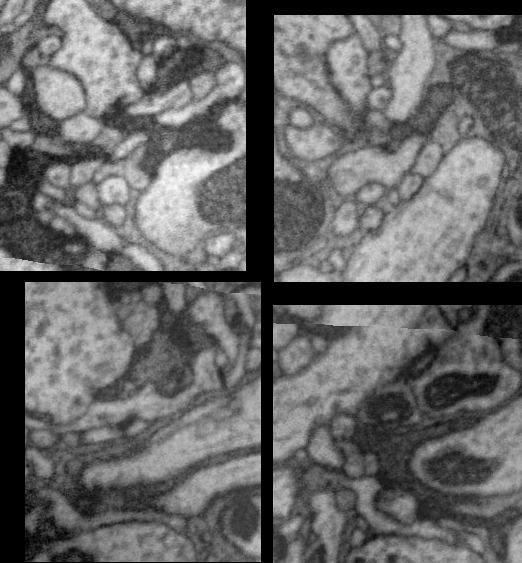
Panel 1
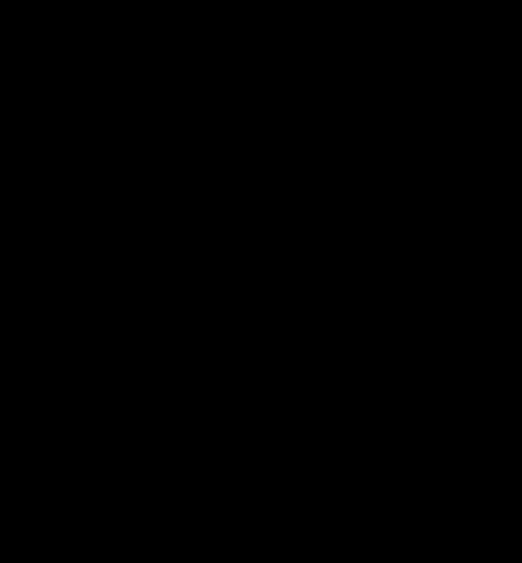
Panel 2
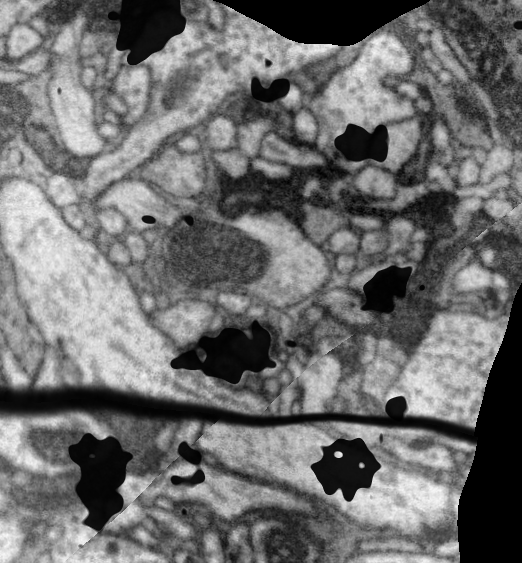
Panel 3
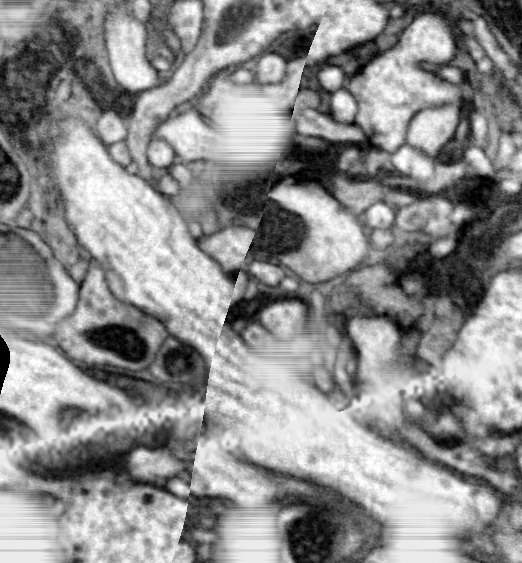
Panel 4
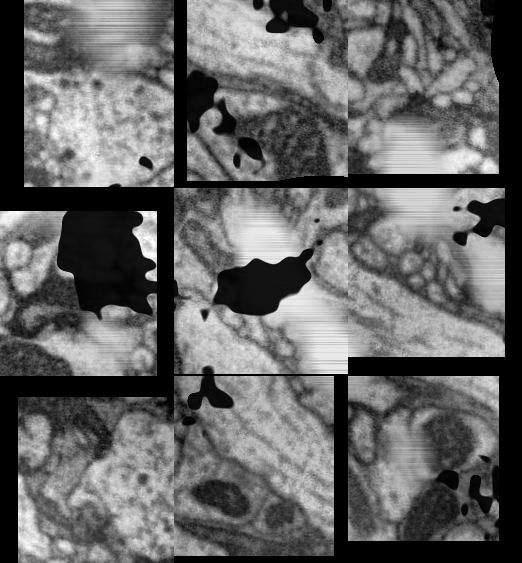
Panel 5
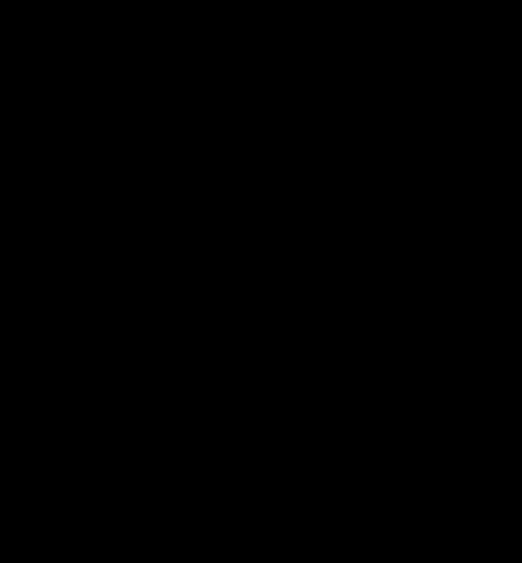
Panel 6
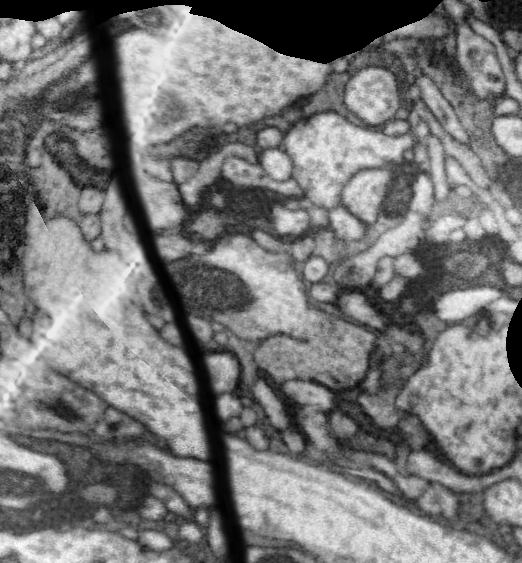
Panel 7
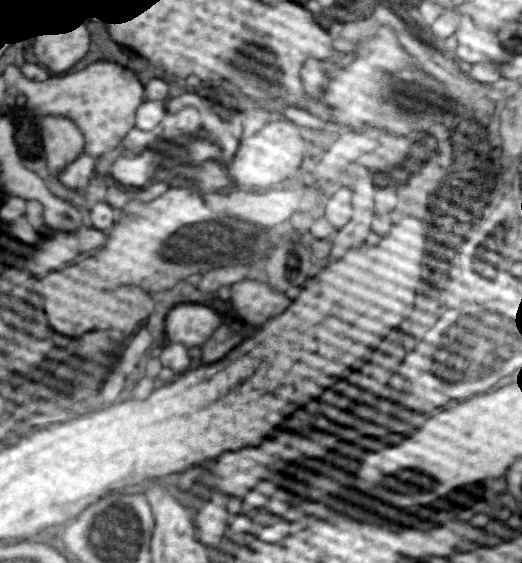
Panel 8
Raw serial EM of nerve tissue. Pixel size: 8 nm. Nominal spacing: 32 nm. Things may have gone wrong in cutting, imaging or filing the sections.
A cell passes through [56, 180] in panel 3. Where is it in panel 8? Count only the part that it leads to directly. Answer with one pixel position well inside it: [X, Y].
[386, 200]

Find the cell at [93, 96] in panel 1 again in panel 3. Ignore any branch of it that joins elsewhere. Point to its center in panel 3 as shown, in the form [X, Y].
[349, 109]

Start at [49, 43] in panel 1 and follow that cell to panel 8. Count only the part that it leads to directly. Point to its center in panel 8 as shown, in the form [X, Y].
[33, 71]

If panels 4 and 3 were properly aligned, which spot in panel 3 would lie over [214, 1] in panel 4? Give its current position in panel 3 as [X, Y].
[160, 64]

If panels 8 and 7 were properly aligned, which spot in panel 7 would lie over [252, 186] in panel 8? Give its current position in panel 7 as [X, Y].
[164, 230]

